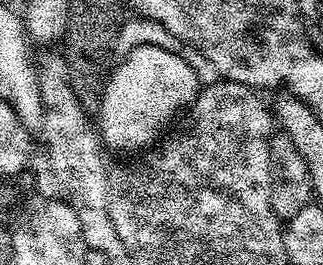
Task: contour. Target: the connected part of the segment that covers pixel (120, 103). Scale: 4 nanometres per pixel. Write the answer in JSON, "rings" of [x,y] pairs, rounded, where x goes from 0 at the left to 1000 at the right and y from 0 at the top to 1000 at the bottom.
{"rings":[[[446,170],[418,177],[402,200],[384,204],[372,219],[375,234],[365,245],[359,234],[347,249],[313,362],[307,430],[307,453],[313,453],[313,472],[307,457],[307,513],[334,558],[337,547],[350,562],[424,562],[421,570],[464,558],[539,468],[533,457],[545,449],[548,423],[554,423],[554,442],[563,419],[582,415],[585,400],[598,392],[616,347],[610,275],[560,211],[557,196],[533,200],[505,177]]]}

